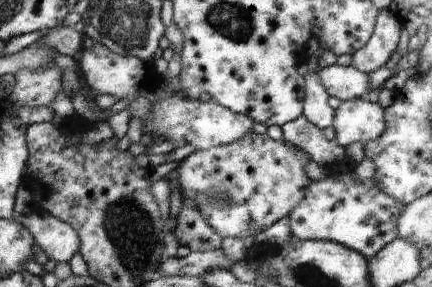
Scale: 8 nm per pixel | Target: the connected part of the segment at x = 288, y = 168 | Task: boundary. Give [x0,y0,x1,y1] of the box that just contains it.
[169,132,307,239]

